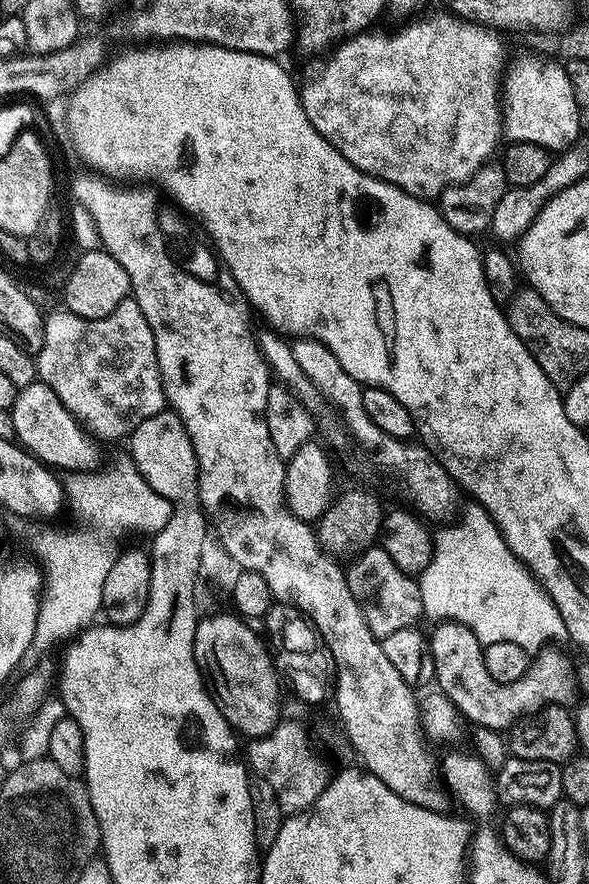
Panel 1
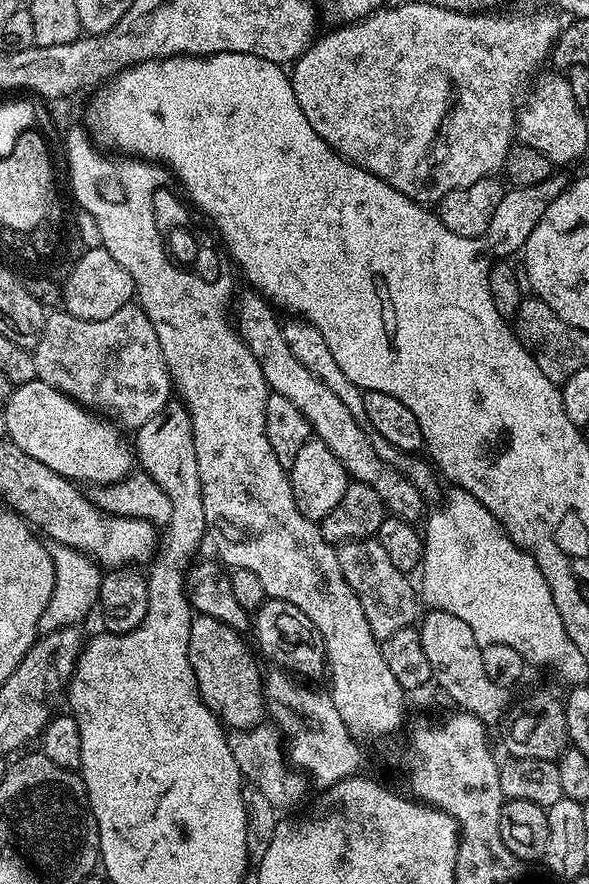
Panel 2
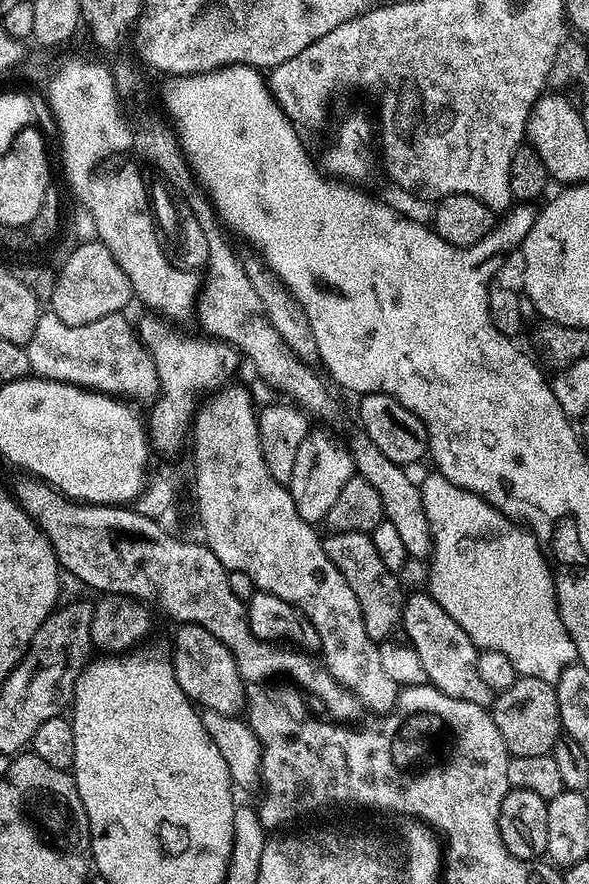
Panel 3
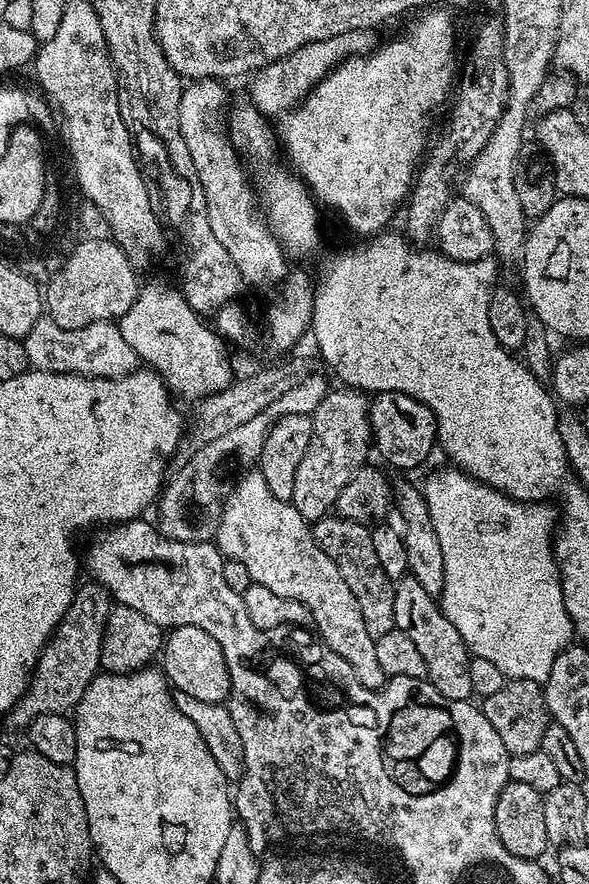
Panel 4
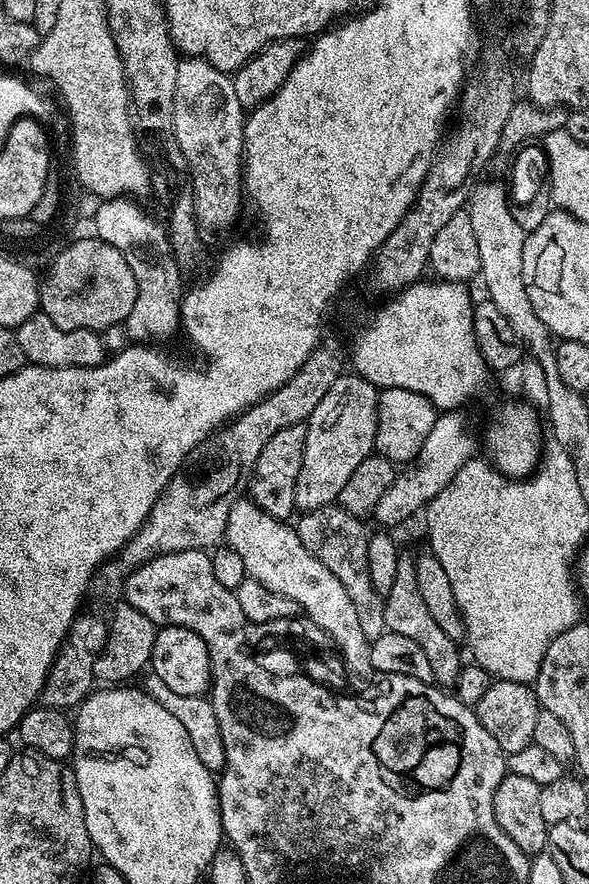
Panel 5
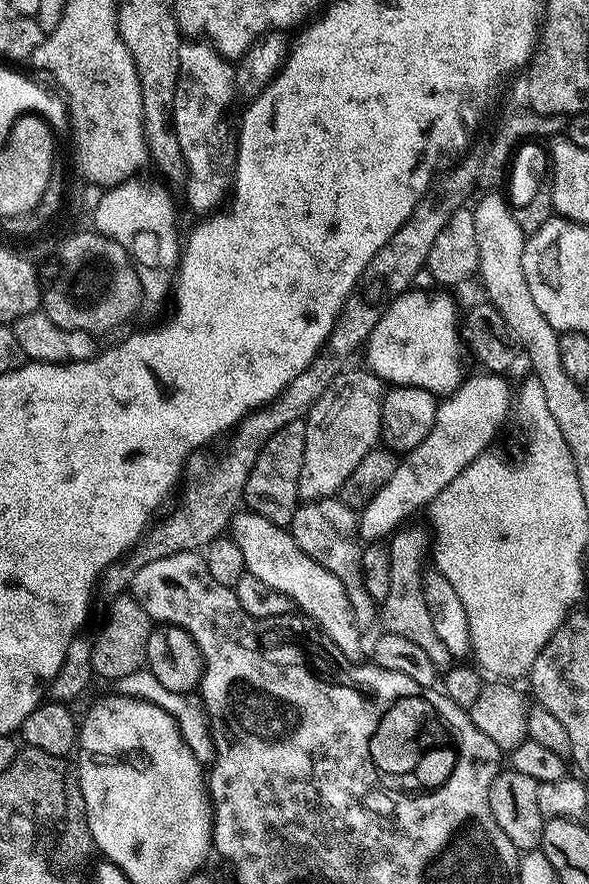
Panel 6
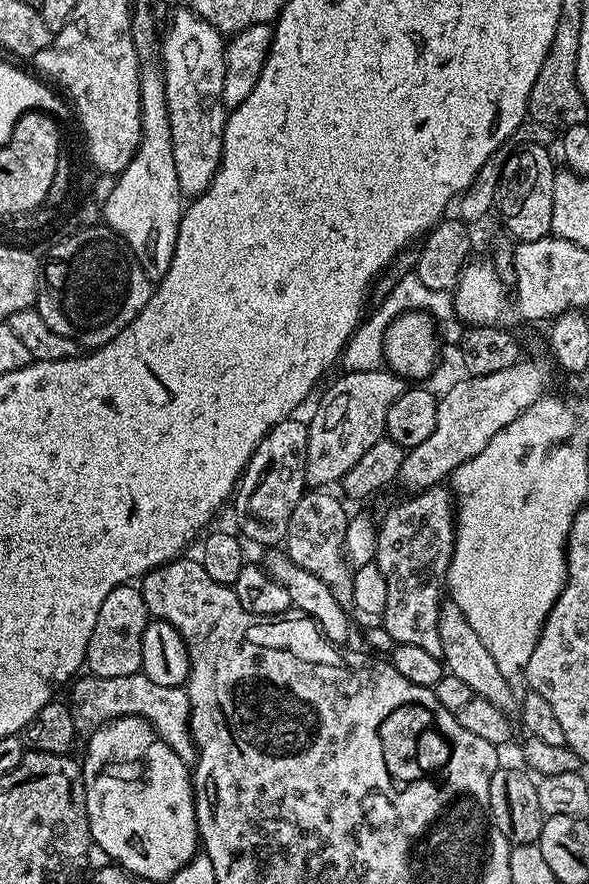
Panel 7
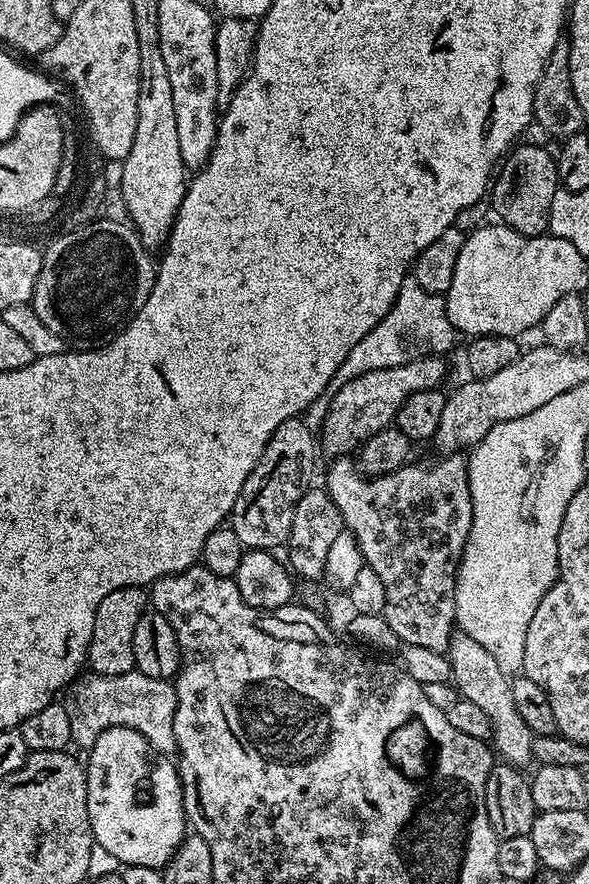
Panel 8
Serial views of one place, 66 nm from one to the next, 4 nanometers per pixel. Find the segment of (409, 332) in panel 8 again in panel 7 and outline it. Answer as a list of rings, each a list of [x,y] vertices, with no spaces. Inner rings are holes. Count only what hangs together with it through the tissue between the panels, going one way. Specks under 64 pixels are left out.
[[[408,270],[408,273],[393,286],[392,290],[385,296],[384,301],[371,312],[370,315],[356,329],[356,333],[349,338],[348,345],[340,353],[338,361],[339,367],[344,372],[365,372],[380,368],[385,363],[384,359],[384,339],[386,330],[404,312],[428,312],[438,325],[439,333],[445,345],[459,345],[464,339],[466,331],[465,325],[456,316],[456,305],[452,292],[442,290],[430,290],[430,286],[422,283],[422,278],[418,278],[415,271]]]

